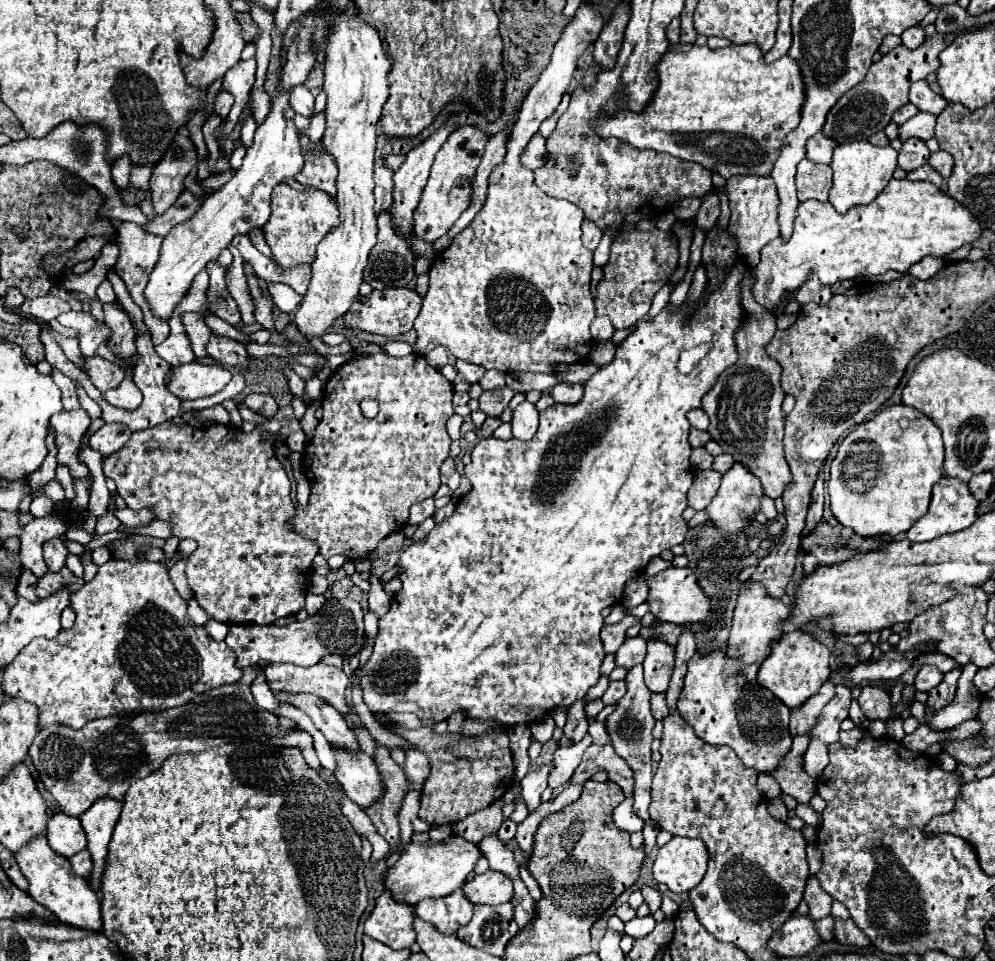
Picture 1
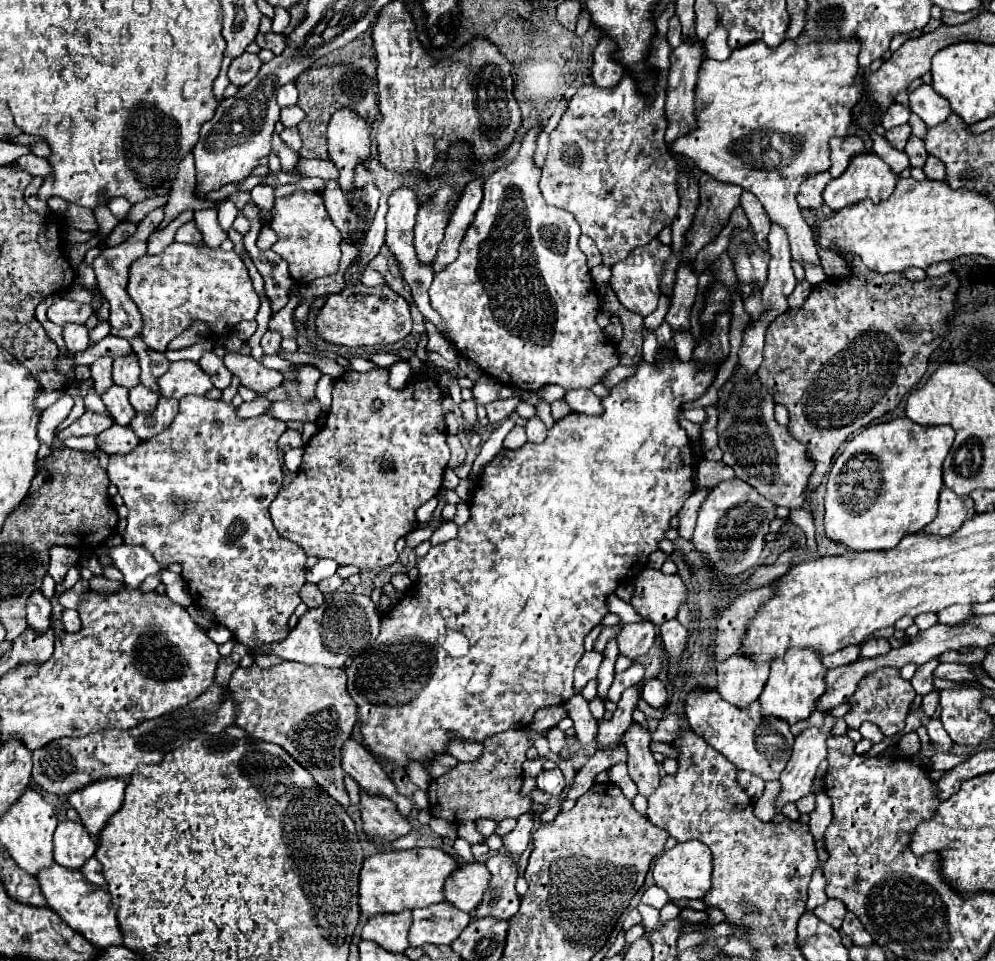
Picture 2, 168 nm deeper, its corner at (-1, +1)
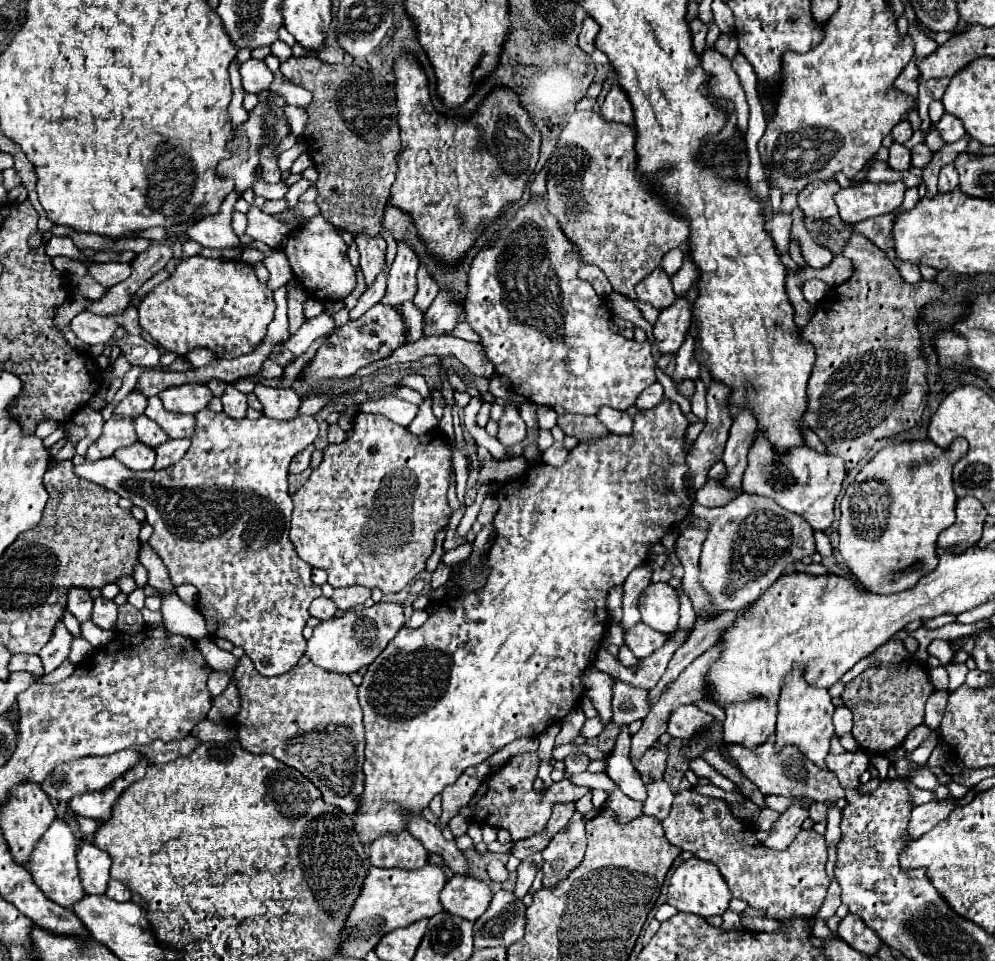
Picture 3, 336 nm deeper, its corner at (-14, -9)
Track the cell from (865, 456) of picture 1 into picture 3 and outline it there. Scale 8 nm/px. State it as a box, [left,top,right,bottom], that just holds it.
[838,439,966,595]

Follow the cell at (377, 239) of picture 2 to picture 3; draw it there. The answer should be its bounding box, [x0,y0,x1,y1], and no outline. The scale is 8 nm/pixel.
[350,271,386,319]

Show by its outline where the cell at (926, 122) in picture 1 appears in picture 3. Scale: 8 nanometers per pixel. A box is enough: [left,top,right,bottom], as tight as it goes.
[888,145,910,171]

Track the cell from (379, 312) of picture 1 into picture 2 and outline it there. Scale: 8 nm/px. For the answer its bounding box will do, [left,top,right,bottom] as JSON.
[315,283,411,347]

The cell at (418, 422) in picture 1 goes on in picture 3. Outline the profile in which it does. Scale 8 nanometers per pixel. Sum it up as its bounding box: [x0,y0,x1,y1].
[290,415,452,593]

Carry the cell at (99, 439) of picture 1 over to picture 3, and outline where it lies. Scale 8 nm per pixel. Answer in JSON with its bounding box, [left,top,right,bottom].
[114,443,154,471]

